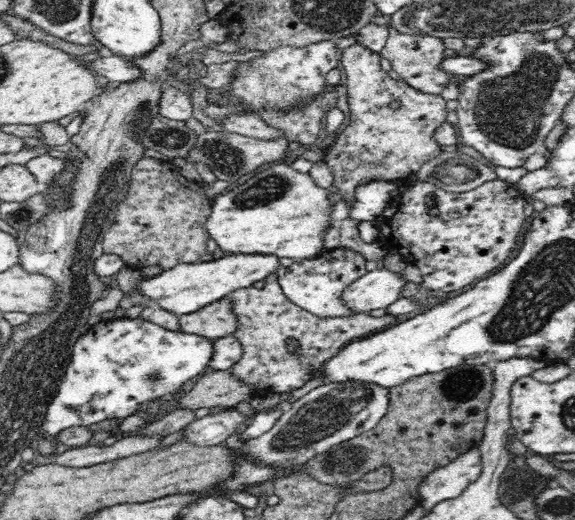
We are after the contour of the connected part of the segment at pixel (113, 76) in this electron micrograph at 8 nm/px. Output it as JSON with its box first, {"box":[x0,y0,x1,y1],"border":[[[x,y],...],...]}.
{"box":[71,55,140,83],"border":[[[71,55],[73,61],[83,65],[95,76],[103,76],[111,83],[133,81],[140,76],[140,70],[133,65],[133,61],[121,59],[117,56],[102,55],[93,60],[81,60],[79,56]]]}

